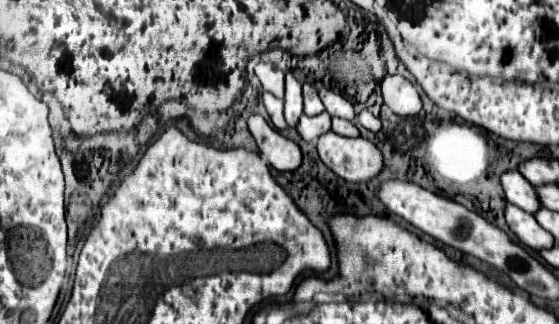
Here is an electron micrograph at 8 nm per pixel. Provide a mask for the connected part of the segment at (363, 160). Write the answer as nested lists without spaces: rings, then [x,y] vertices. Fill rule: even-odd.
[[[333,131],[325,133],[317,141],[321,161],[339,177],[351,183],[369,181],[383,167],[381,151],[363,137],[341,137]]]

